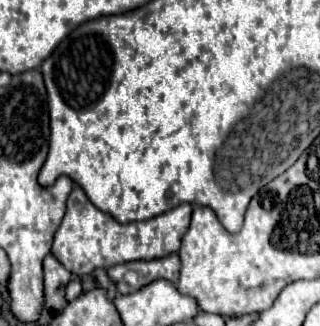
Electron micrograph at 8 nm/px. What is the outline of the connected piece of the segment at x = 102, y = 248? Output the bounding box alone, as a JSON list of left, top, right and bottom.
[51,186,191,276]

